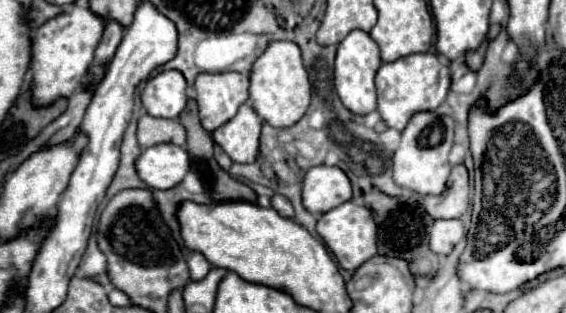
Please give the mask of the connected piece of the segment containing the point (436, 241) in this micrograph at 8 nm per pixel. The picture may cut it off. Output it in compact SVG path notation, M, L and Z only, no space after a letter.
M436 220L430 230L430 250L436 254L450 254L464 234L466 230L460 220Z

